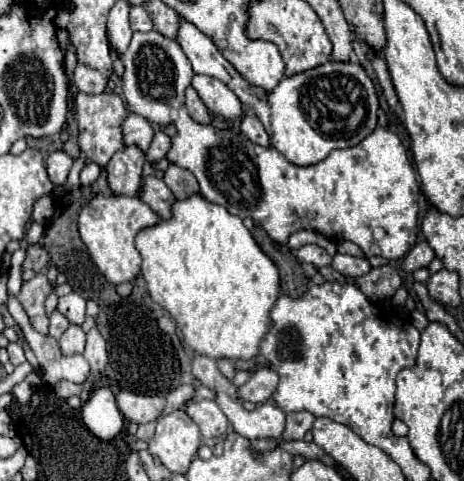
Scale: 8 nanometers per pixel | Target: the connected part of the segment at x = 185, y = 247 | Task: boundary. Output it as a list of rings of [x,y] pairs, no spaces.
[[[194,193],[174,201],[170,219],[142,229],[136,235],[136,249],[142,255],[150,297],[176,319],[190,349],[212,359],[256,355],[270,327],[268,313],[278,299],[280,277],[240,217]]]

